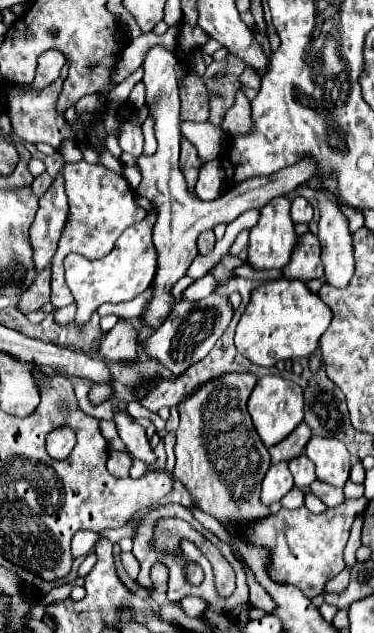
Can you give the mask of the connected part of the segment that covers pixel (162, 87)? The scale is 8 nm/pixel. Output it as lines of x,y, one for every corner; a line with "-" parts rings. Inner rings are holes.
156,46
146,54
144,78
142,78
146,84
146,104
148,104
152,116
156,118
154,130
156,130
156,140
158,140
158,152
151,156
144,155
142,158
141,156
138,158
138,166
142,170
142,182
134,192
140,198
146,198
150,204
154,204
158,210
154,230
152,230
152,240
154,240
154,246
158,252
158,274
154,276
154,282
150,286
154,290
152,298
146,304
146,310
142,312
142,316
138,318
138,324
148,324
154,330
158,330
158,326
162,326
162,322
170,316
170,310
176,304
172,288
182,276
186,276
188,266
198,256
196,238
200,232
212,230
220,222
228,224
250,208
262,208
272,198
282,196
282,194
294,190
298,184
306,182
308,178
316,176
316,164
310,158
304,158
298,164
278,170
270,176
250,178
246,182
240,182
238,186
234,186
234,190
226,190
218,200
202,202
200,198
190,196
186,190
186,180
178,168
182,134
178,128
180,98
178,98
178,84
176,84
176,76
174,76
174,64
176,64
174,54

